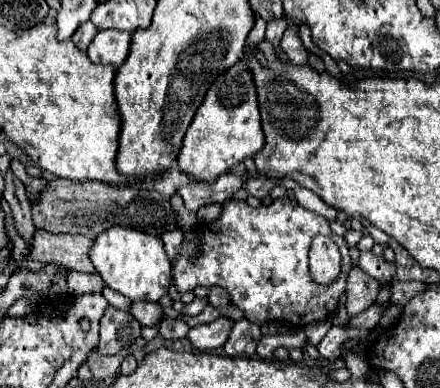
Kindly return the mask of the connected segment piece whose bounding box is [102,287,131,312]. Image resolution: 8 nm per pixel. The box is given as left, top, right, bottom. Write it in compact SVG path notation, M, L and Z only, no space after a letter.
M105 287L102 291L102 294L107 299L109 304L117 307L118 309L125 309L127 312L129 312L131 305L130 299L121 295L120 293L117 293L116 291L113 291L109 287Z

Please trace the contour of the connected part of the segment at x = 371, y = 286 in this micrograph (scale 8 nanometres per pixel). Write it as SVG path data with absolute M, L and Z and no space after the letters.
M353 265L347 275L347 303L345 309L349 315L359 315L367 307L375 303L375 297L379 293L379 283L361 271L359 265Z

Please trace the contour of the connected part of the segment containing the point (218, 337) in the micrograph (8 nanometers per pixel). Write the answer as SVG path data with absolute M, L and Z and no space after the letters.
M219 317L213 323L205 323L205 325L197 325L187 333L187 339L191 341L193 347L197 349L215 349L215 347L223 347L223 343L227 341L229 329L231 329L233 321Z

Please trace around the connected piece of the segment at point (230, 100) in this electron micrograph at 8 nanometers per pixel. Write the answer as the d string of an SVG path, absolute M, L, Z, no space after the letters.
M245 61L235 63L225 73L221 73L213 87L209 87L193 123L189 125L183 147L177 155L179 169L197 181L215 181L219 175L227 173L233 165L243 163L245 157L253 157L265 145L261 131L261 115L257 103L257 91L251 71Z

